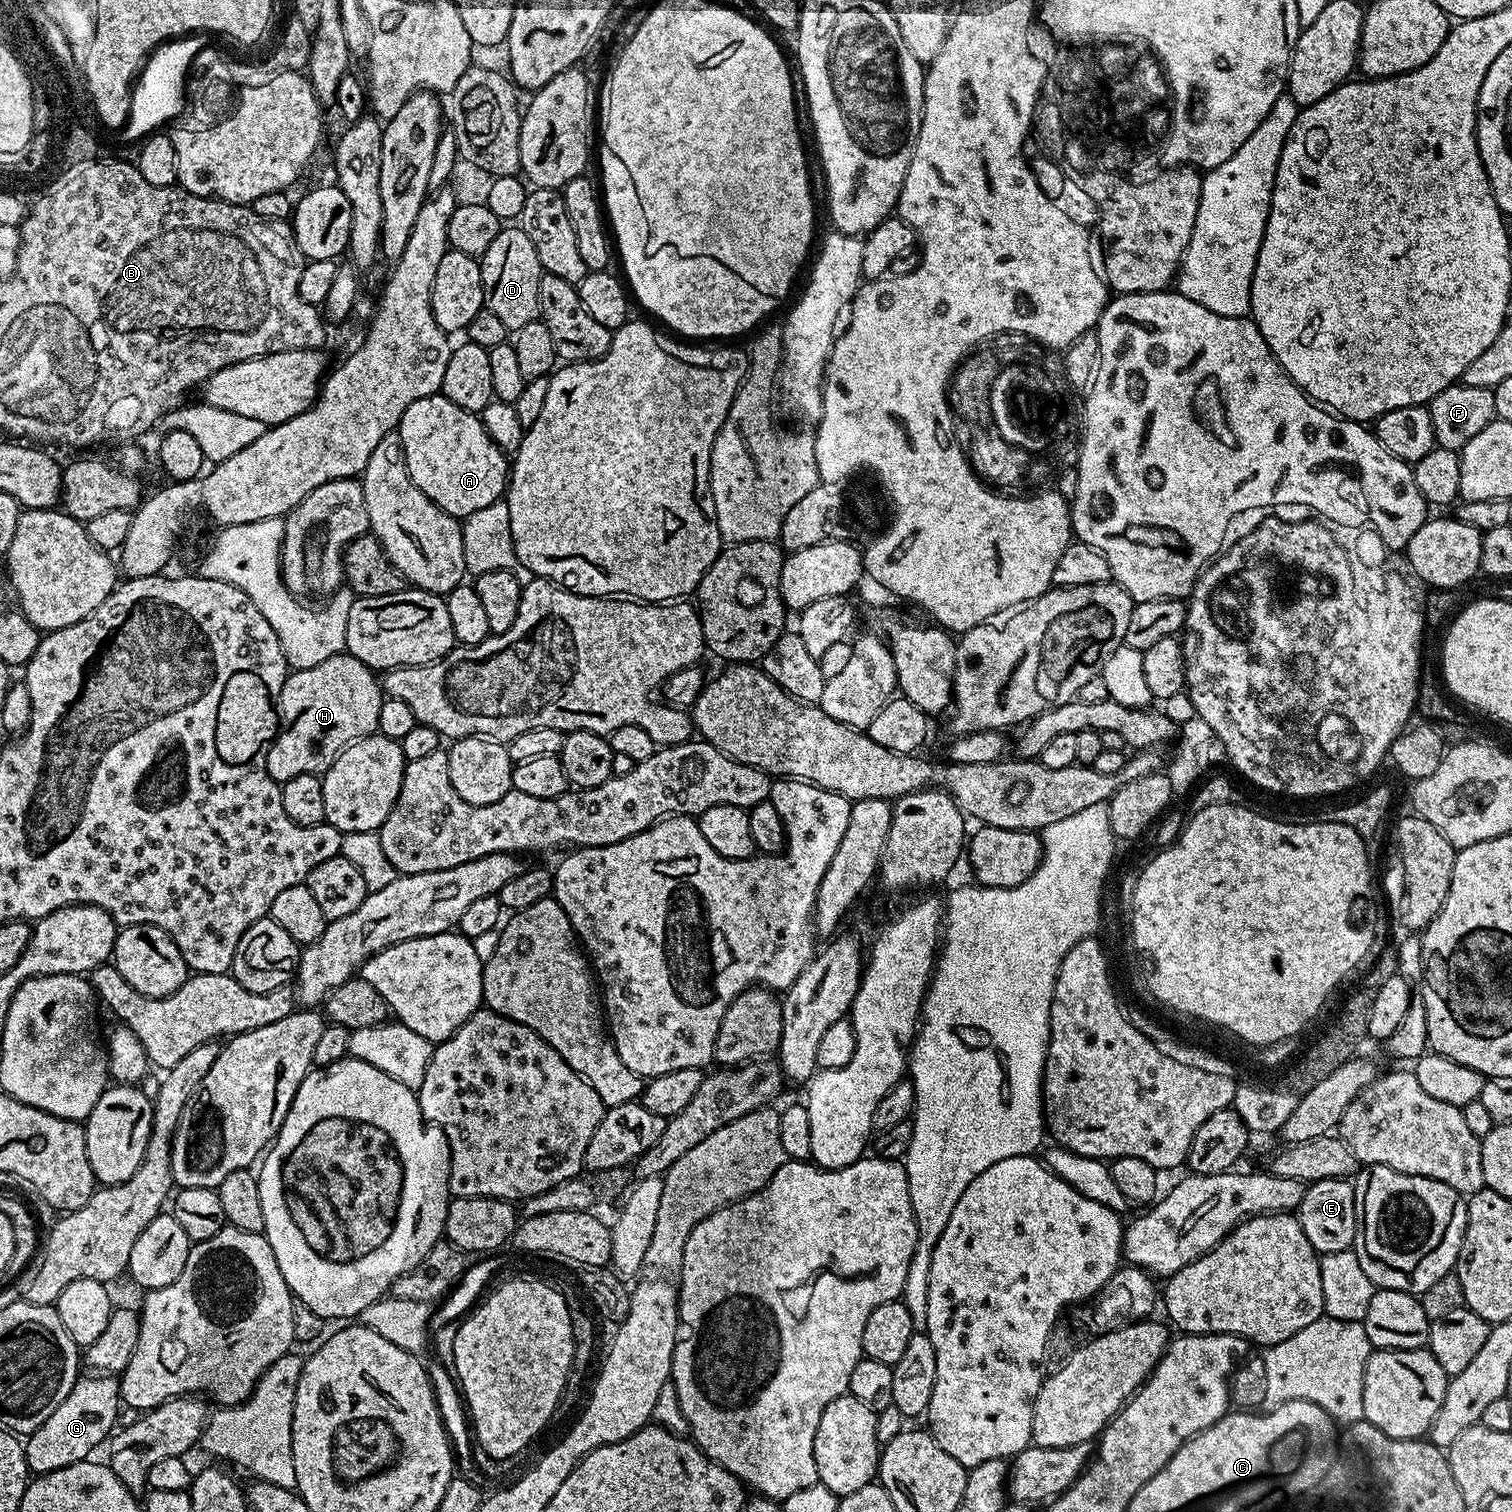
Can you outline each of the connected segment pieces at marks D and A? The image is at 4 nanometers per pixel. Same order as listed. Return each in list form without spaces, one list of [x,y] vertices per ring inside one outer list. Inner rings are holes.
[[[518,226],[501,227],[498,238],[490,242],[490,250],[479,257],[479,262],[484,303],[502,321],[502,326],[515,330],[526,326],[526,322],[540,319],[538,282],[542,269],[538,262],[538,250],[534,250],[530,238],[526,238],[526,234]]]
[[[443,394],[418,398],[418,402],[406,406],[406,414],[402,414],[398,431],[412,485],[422,490],[422,494],[426,494],[426,498],[430,498],[430,502],[434,502],[446,514],[466,518],[505,495],[510,479],[509,457],[491,440],[477,413],[454,406],[454,402]]]

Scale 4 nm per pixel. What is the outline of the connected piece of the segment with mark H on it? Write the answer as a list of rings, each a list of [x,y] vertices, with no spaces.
[[[347,654],[326,658],[318,666],[295,669],[280,691],[280,731],[264,752],[270,778],[283,782],[297,774],[327,772],[347,744],[377,731],[378,710],[385,699],[377,673]]]

